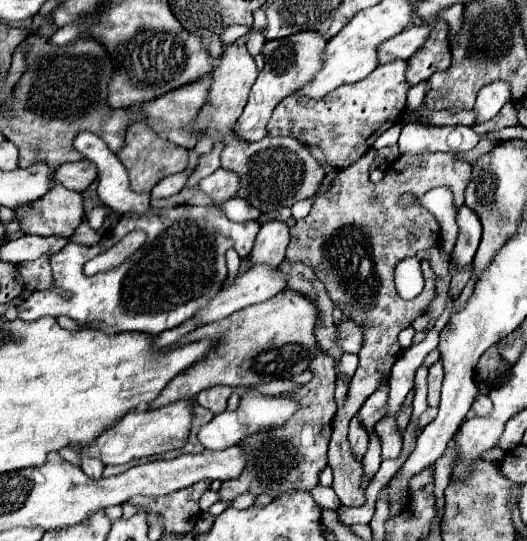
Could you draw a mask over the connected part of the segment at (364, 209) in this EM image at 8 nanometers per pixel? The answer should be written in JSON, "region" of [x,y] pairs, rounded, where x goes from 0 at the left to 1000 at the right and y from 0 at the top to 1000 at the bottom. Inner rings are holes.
{"region":[[[700,275],[681,296],[639,323],[628,349],[598,368],[590,394],[552,420],[552,449],[545,457],[545,479],[552,486],[571,482],[571,486],[594,494],[602,512],[613,519],[624,549],[632,556],[647,556],[647,560],[662,564],[662,571],[670,579],[670,593],[677,601],[693,604],[693,634],[681,649],[681,678],[666,701],[658,741],[655,741],[651,756],[643,756],[636,767],[632,804],[624,815],[624,863],[632,867],[632,908],[639,911],[647,933],[658,933],[658,937],[693,933],[689,856],[670,841],[666,823],[658,815],[662,778],[685,756],[685,749],[696,741],[696,734],[719,715],[719,708],[742,689],[742,678],[757,664],[757,652],[761,652],[761,641],[753,634],[757,612],[776,604],[795,582],[803,582],[810,575],[810,567],[822,553],[822,538],[825,538],[825,512],[814,497],[814,486],[806,486],[806,479],[799,482],[799,497],[803,497],[803,512],[806,512],[803,542],[795,542],[780,556],[769,556],[750,538],[750,523],[746,523],[750,490],[772,475],[787,475],[795,464],[814,460],[818,453],[825,453],[833,445],[833,412],[825,409],[825,401],[818,394],[810,394],[810,386],[799,386],[799,375],[791,375],[791,386],[787,386],[787,379],[761,383],[757,372],[761,372],[765,357],[780,357],[787,368],[799,368],[814,349],[833,346],[833,342],[848,342],[863,360],[863,383],[875,383],[882,375],[882,349],[894,335],[894,305],[882,305],[879,298],[863,294],[863,287],[806,283],[795,290],[761,287],[746,305],[734,309],[731,327],[719,338],[708,338],[702,336],[702,309],[712,287],[713,277]]]}

